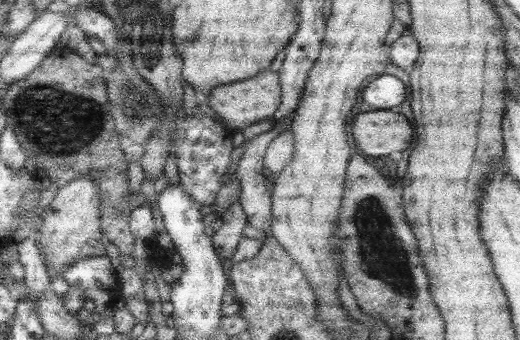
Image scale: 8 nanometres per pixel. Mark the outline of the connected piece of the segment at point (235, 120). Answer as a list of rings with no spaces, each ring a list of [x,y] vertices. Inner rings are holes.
[[[269,69],[268,71],[264,70],[251,79],[230,83],[230,85],[224,85],[224,87],[214,87],[209,99],[210,108],[207,111],[214,110],[214,113],[216,113],[214,117],[222,125],[232,131],[243,130],[255,122],[274,115],[282,100],[280,76]]]

